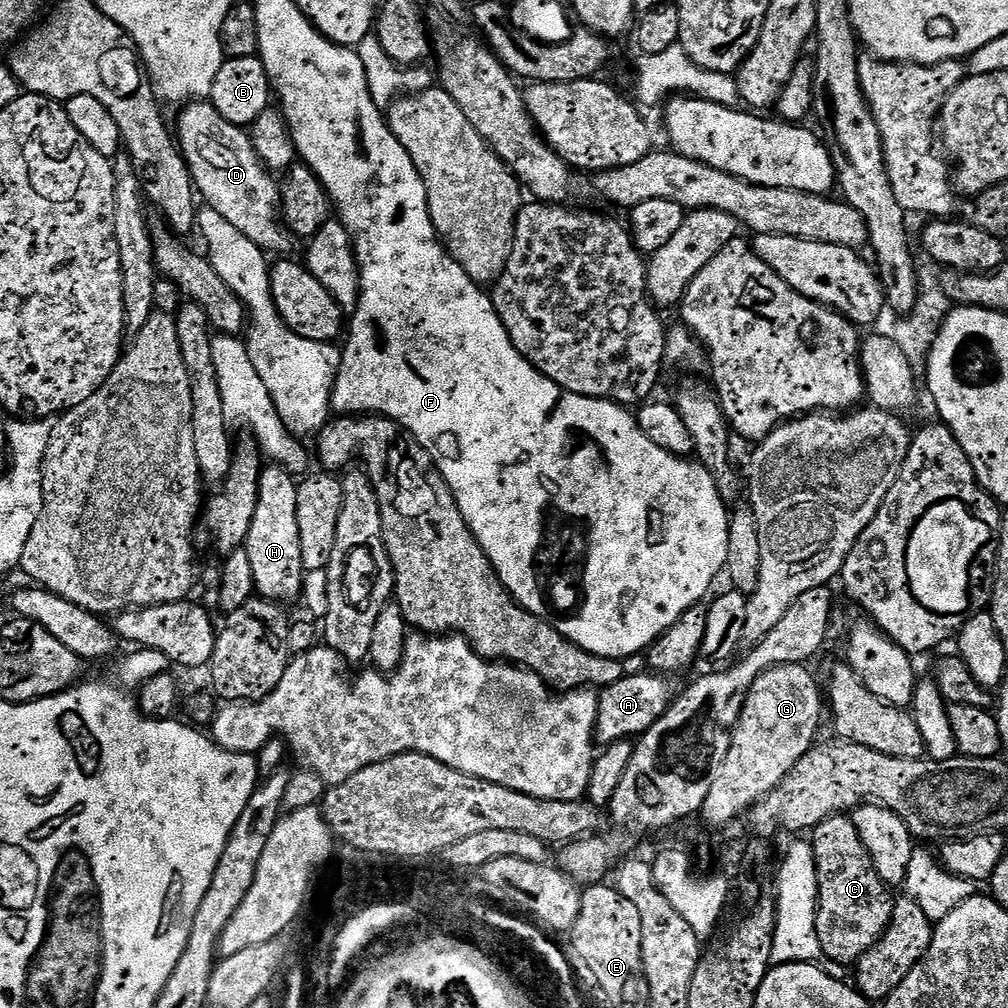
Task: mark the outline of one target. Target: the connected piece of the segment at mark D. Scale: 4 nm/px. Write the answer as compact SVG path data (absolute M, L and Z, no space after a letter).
M192 102L183 109L180 121L174 124L174 132L178 137L180 152L184 155L184 161L188 163L188 169L192 175L192 183L196 185L196 191L202 197L207 207L218 210L230 226L234 226L241 234L246 234L250 242L254 242L266 254L288 254L292 248L294 236L286 230L282 223L282 188L275 184L273 173L265 168L258 158L258 154L252 145L252 137L247 131L222 118L218 110L210 102Z

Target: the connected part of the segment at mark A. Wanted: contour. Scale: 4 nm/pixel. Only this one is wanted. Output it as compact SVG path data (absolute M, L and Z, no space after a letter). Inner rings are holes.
M651 671L626 674L618 682L599 693L599 714L596 719L596 741L601 747L608 747L622 740L635 739L644 734L665 715L674 699L672 684L667 675Z

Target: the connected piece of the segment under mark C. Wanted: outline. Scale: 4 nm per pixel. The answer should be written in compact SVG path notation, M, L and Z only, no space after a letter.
M841 814L823 820L811 829L810 843L818 874L816 929L824 951L823 959L854 966L890 926L896 905L893 889L882 882L874 858L870 858L870 850L862 846L858 826L854 826L851 815Z

